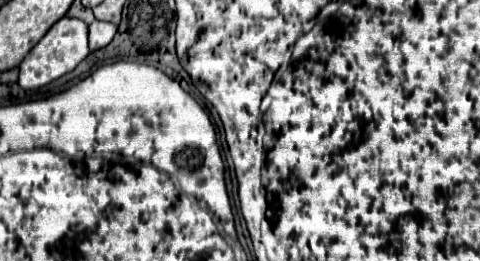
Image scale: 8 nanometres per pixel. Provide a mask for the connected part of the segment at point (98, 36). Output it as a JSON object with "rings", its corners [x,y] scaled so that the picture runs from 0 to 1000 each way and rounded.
{"rings":[[[196,77],[196,84],[183,100],[183,161],[188,161],[188,192],[217,184],[221,169],[233,161],[238,130],[242,130],[242,100],[238,100],[238,92]]]}

